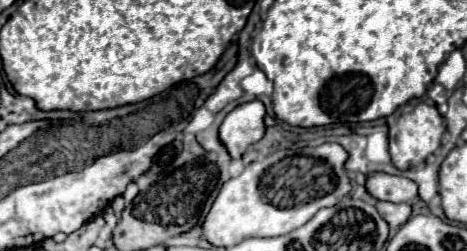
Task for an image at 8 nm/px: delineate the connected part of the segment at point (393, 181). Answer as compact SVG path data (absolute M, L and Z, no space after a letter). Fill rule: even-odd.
M385 172L367 174L365 190L375 200L387 202L413 202L417 198L417 184L403 176L391 176Z

